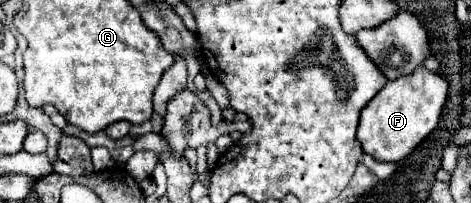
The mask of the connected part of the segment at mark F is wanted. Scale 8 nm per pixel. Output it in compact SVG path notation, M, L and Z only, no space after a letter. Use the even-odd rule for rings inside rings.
M417 66L411 74L389 80L361 110L357 140L363 152L379 162L399 162L409 156L411 150L435 130L443 112L447 88L447 80L425 66Z

